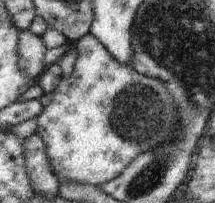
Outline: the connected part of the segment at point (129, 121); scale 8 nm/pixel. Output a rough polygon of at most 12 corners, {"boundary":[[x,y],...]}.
{"boundary":[[90,33],[32,120],[58,182],[100,186],[174,138],[166,84]]}

